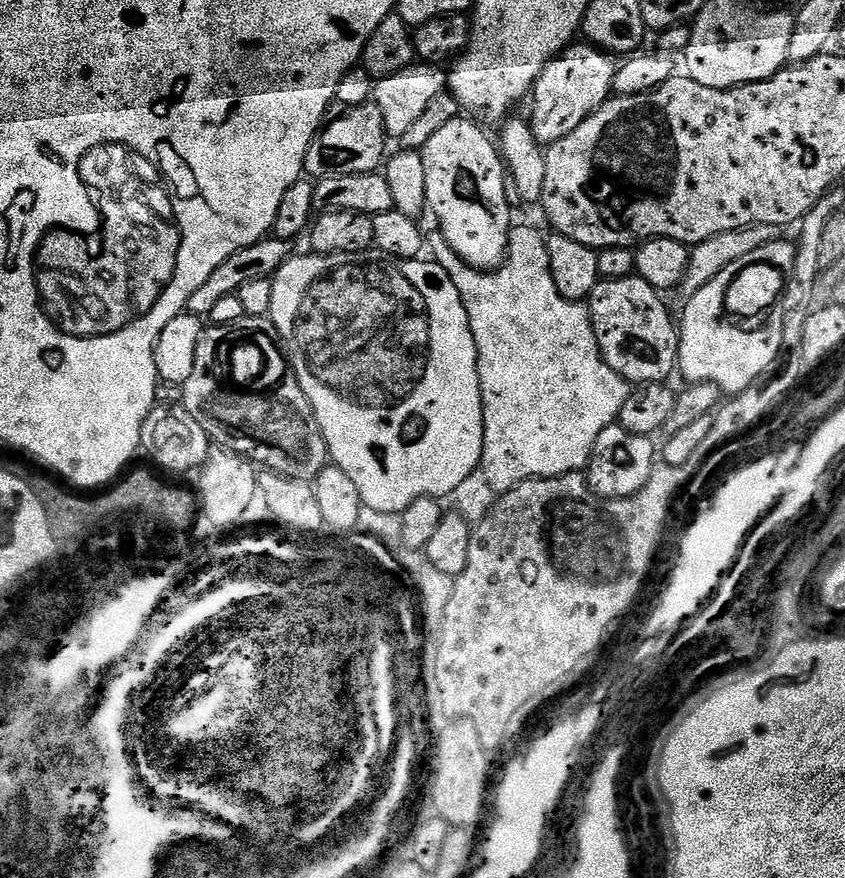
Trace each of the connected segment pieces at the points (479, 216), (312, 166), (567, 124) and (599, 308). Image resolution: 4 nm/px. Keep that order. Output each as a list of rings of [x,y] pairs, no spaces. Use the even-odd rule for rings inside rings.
[[[457,118],[447,122],[442,130],[434,134],[434,138],[430,138],[430,142],[426,142],[422,149],[426,166],[426,208],[430,216],[432,212],[433,218],[440,223],[439,235],[443,236],[460,260],[470,268],[495,270],[504,262],[508,250],[508,233],[512,231],[514,221],[512,212],[508,209],[510,201],[504,189],[505,163],[493,137],[491,140],[483,130],[485,131],[475,119]]]
[[[369,102],[357,108],[347,109],[343,114],[345,116],[340,116],[337,120],[329,119],[316,133],[304,163],[304,171],[309,177],[366,174],[375,172],[381,167],[386,156],[386,151],[384,152],[386,133],[376,105]]]
[[[578,42],[569,45],[543,68],[530,93],[532,114],[528,116],[533,137],[539,145],[557,144],[609,99],[618,67],[613,60],[609,53]]]
[[[630,275],[617,280],[600,279],[594,290],[588,295],[588,313],[592,316],[592,329],[594,338],[600,347],[602,358],[614,374],[618,374],[629,385],[662,384],[669,378],[671,372],[675,373],[680,359],[680,334],[677,321],[672,320],[668,308],[664,305],[665,297],[656,291],[650,282],[646,282],[638,275]]]

